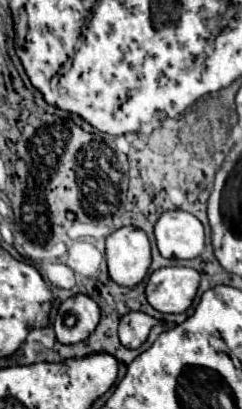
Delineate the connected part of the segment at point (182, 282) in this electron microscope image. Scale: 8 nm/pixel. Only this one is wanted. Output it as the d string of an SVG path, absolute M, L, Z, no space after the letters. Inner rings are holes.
M160 268L146 286L146 296L152 308L162 314L186 312L200 286L200 274L194 268Z

